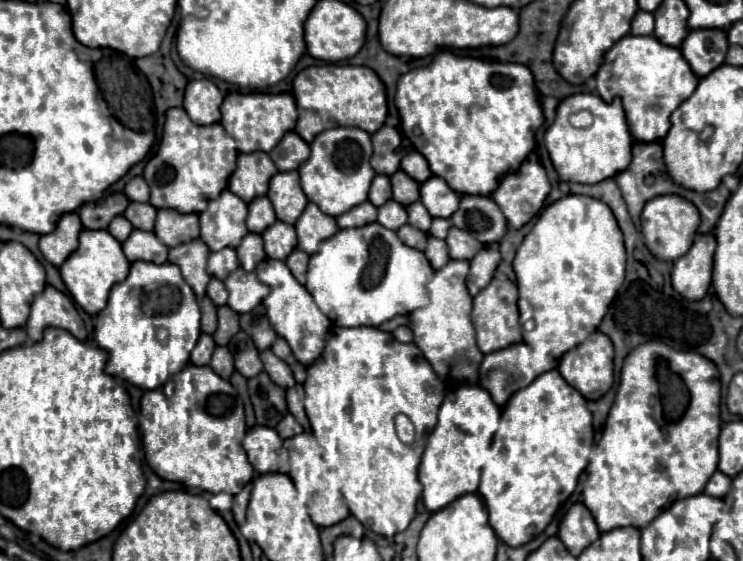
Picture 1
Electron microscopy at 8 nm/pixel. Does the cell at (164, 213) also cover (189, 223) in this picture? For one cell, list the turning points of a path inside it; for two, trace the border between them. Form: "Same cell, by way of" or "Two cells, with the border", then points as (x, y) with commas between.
Same cell, by way of (178, 218)

